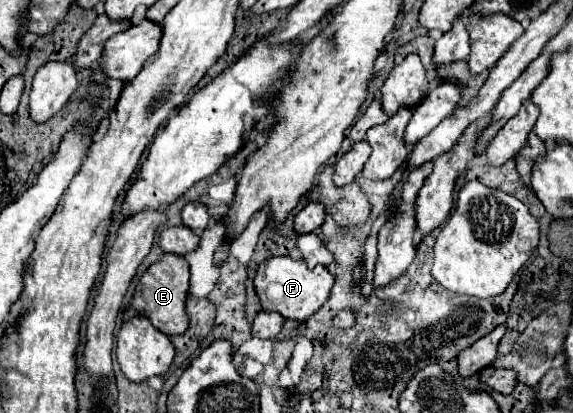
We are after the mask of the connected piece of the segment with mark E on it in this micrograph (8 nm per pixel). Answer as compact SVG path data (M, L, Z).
M163 254L159 262L151 264L139 284L135 286L135 296L131 304L125 308L123 318L145 314L155 328L159 328L163 334L183 334L187 330L187 314L185 314L185 302L187 302L187 288L189 288L189 264L183 256L177 254Z

